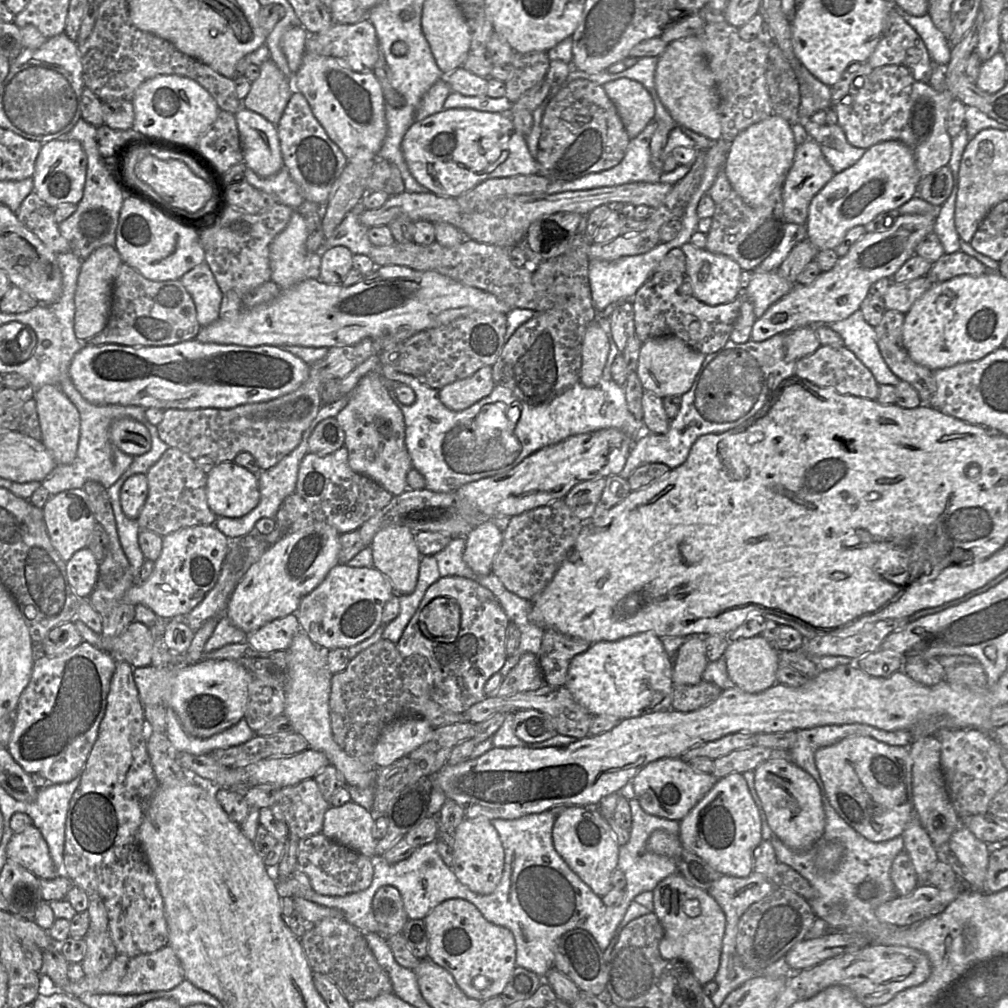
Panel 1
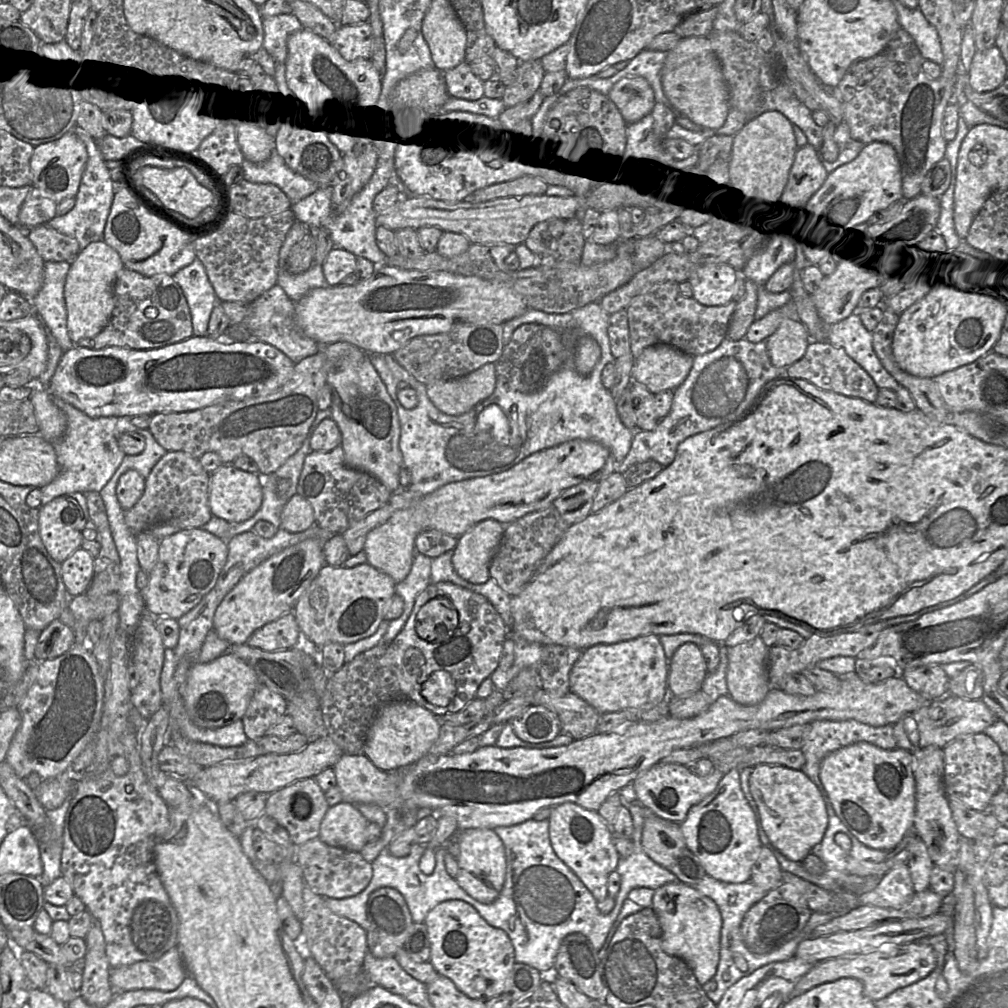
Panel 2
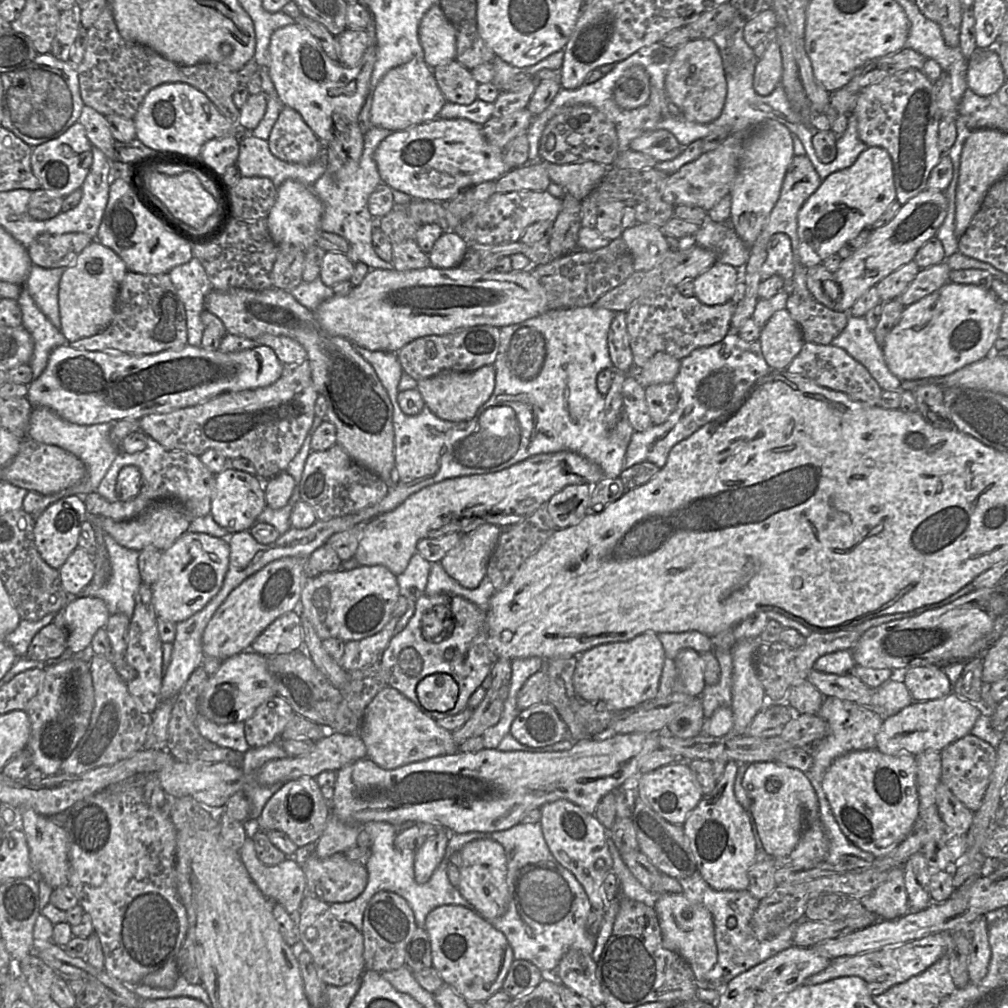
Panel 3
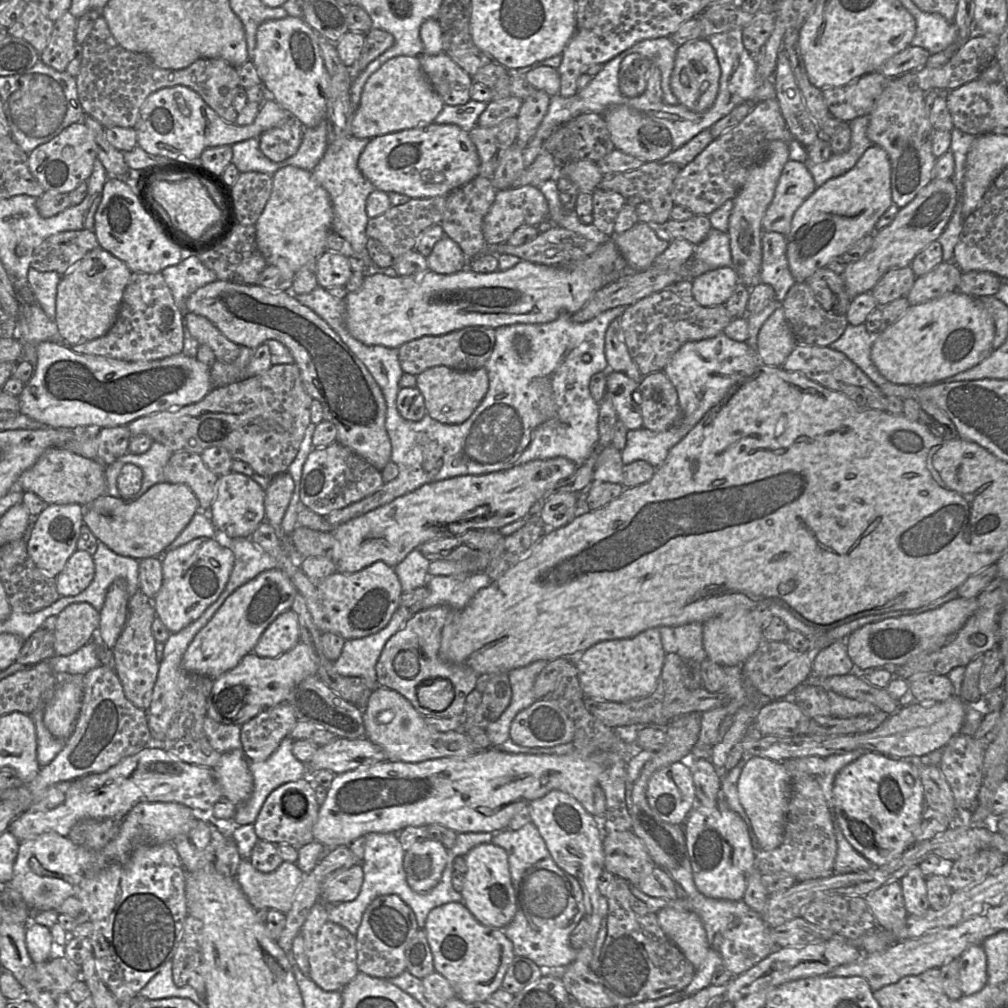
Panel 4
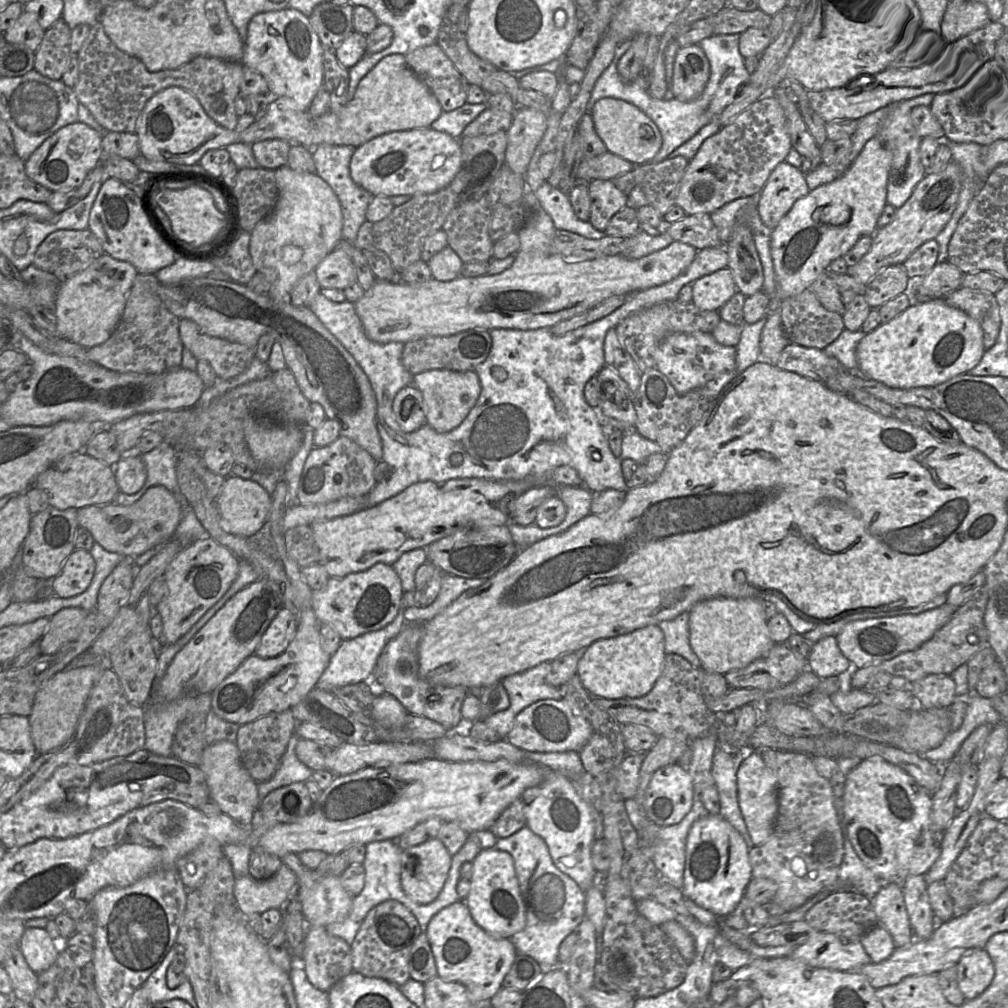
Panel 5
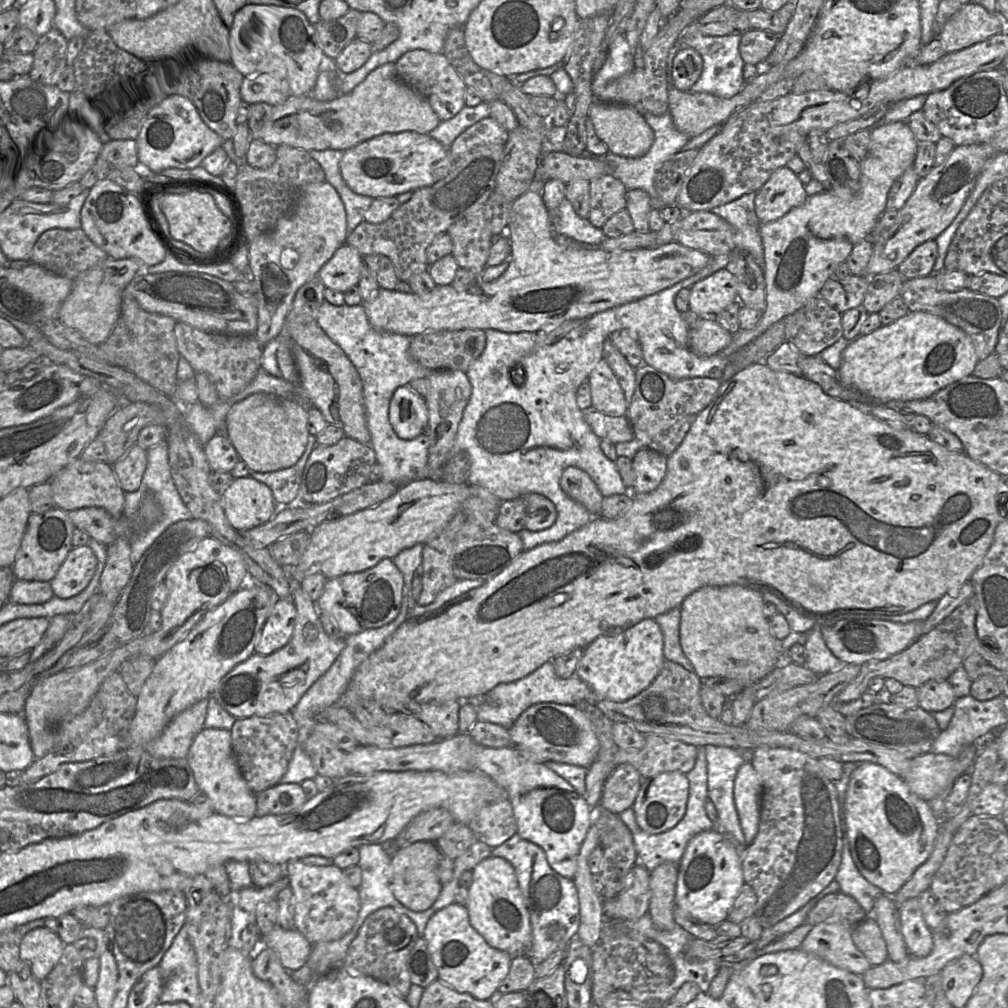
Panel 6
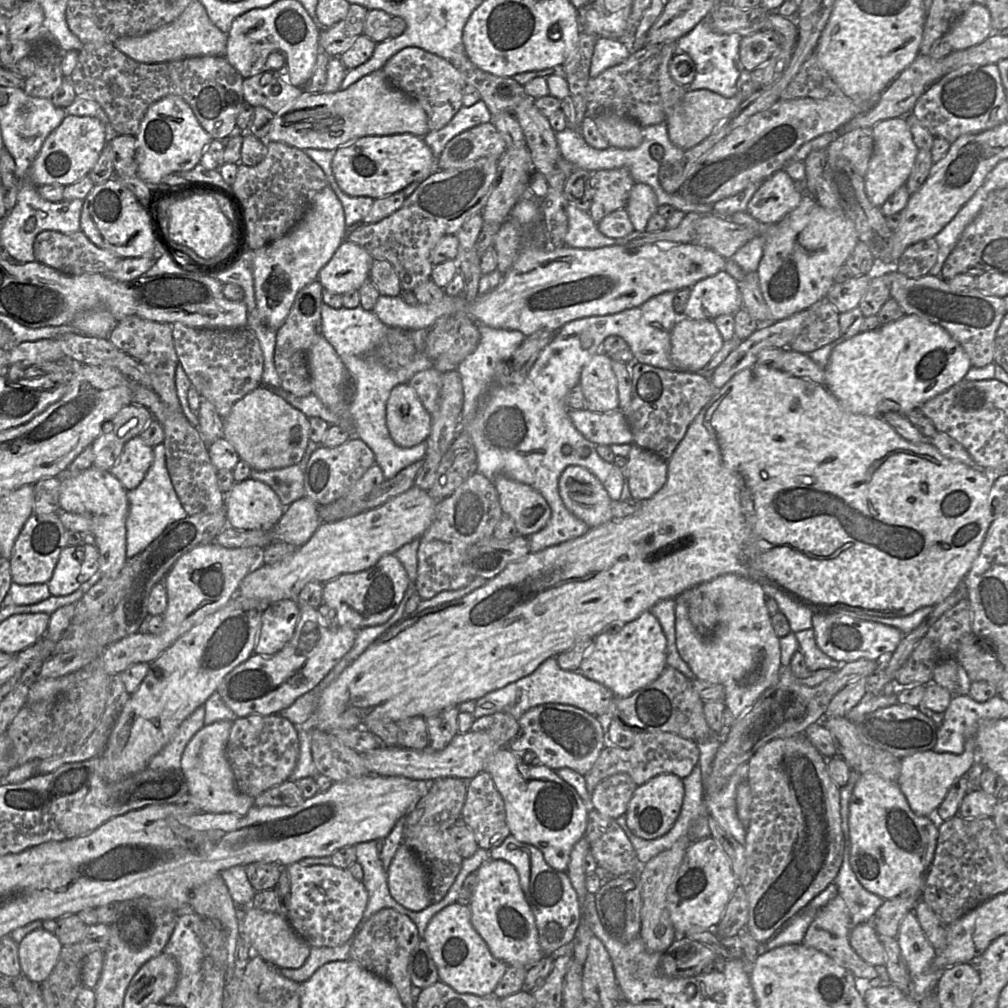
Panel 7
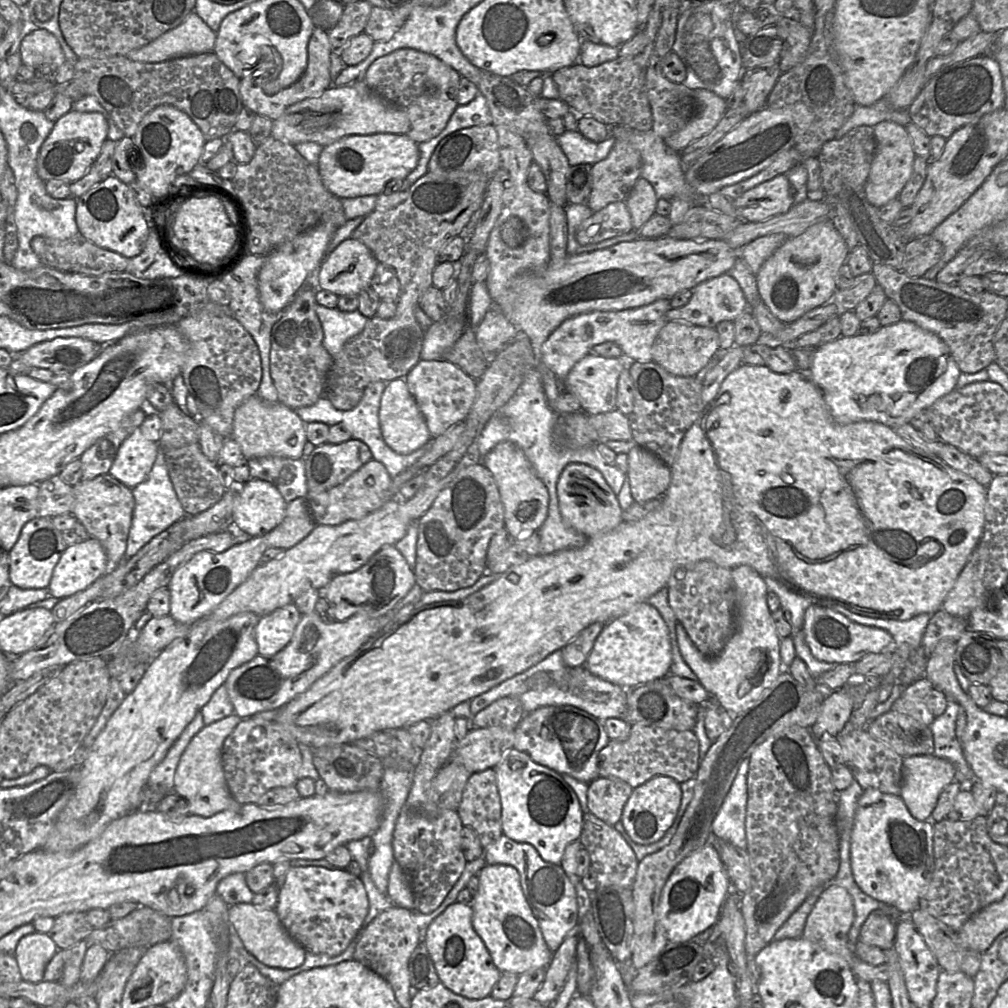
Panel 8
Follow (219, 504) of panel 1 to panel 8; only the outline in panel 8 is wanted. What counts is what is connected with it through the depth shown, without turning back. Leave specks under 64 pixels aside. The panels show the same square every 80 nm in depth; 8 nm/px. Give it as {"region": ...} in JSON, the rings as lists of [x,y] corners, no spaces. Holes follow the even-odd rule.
{"region":[[[250,478],[244,485],[238,486],[233,506],[233,523],[239,533],[248,537],[262,536],[272,531],[283,521],[288,503],[274,485],[264,480]]]}

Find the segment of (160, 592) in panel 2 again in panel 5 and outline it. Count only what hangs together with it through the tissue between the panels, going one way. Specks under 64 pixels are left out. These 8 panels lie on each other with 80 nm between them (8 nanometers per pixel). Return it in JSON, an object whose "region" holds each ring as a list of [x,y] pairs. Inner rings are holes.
{"region":[[[211,537],[190,542],[168,565],[164,579],[167,592],[161,602],[154,608],[163,622],[163,631],[160,640],[163,645],[175,643],[185,635],[197,621],[228,591],[238,576],[240,559],[228,548],[220,545]]]}

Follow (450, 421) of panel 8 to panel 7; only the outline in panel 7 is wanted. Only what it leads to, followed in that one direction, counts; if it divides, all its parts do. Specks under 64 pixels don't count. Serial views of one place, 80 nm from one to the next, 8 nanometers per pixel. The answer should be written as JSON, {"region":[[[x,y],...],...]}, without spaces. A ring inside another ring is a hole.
{"region":[[[429,368],[417,372],[409,381],[408,385],[423,404],[424,408],[432,415],[438,405],[442,386],[443,373],[435,368]]]}

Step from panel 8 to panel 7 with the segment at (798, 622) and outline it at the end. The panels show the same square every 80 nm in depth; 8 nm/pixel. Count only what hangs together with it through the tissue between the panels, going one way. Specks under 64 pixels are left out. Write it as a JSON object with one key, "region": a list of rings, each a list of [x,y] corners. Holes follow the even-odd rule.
{"region":[[[762,585],[765,595],[772,597],[778,604],[779,611],[788,619],[790,629],[796,633],[812,628],[813,612],[802,601],[770,586]]]}

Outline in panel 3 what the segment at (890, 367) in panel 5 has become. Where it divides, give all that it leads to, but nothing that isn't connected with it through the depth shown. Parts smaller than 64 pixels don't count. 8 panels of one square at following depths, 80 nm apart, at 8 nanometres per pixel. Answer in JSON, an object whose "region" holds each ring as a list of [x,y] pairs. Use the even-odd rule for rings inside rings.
{"region":[[[948,281],[904,308],[882,345],[884,360],[899,380],[942,378],[994,352],[1003,303],[991,289]]]}

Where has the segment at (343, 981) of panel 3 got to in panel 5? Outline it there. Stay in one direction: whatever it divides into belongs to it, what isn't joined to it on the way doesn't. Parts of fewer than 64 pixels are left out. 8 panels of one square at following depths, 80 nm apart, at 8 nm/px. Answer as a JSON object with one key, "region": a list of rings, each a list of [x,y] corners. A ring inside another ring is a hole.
{"region":[[[307,926],[302,946],[302,968],[315,988],[328,992],[338,981],[353,972],[351,945],[330,934],[326,927]]]}

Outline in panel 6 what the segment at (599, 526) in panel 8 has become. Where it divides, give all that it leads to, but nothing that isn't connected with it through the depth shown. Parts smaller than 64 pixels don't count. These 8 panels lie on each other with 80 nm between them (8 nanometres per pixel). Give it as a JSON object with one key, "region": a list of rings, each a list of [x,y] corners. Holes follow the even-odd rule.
{"region":[[[577,467],[566,468],[561,475],[560,486],[572,500],[585,506],[593,517],[600,516],[604,497],[585,471]]]}

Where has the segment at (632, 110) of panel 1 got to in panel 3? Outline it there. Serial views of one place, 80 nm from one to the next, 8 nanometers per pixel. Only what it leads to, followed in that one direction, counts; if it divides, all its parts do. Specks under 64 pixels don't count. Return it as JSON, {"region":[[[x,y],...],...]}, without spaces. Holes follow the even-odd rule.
{"region":[[[632,66],[625,70],[614,88],[616,104],[633,110],[648,103],[650,97],[650,79],[642,66]]]}

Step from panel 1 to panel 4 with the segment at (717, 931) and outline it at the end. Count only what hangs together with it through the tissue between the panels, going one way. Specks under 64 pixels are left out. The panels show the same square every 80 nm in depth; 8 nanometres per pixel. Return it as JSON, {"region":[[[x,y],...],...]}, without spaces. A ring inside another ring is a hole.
{"region":[[[666,907],[656,915],[666,936],[679,948],[695,970],[698,969],[706,959],[709,948],[706,931],[698,914]]]}

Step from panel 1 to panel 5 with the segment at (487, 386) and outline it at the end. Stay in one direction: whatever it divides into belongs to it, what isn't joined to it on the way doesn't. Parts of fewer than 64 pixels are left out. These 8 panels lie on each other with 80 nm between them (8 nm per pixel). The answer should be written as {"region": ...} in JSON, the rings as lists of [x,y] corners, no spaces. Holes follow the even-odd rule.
{"region":[[[446,369],[429,370],[415,375],[413,379],[413,386],[417,388],[423,396],[425,403],[426,423],[440,433],[446,433],[457,428],[475,406],[481,393],[479,377],[474,370],[466,372]]]}

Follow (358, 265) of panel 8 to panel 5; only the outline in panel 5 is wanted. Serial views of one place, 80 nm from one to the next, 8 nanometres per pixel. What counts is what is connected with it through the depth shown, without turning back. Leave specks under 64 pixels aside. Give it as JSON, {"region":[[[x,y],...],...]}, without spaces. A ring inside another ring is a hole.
{"region":[[[341,248],[331,251],[316,267],[316,275],[321,288],[344,290],[357,281],[356,268]]]}

